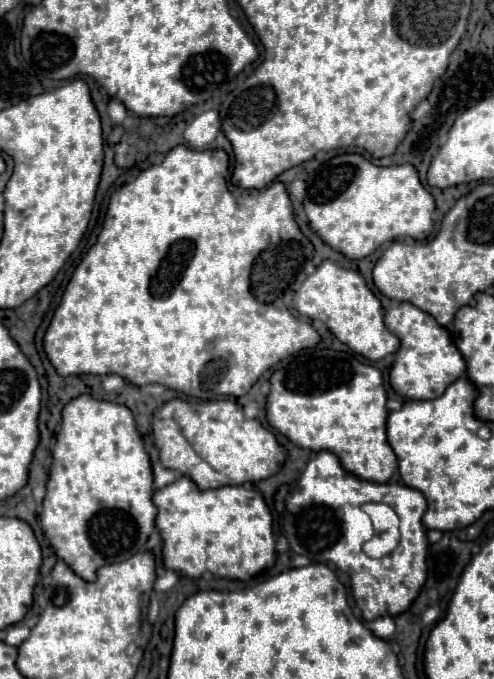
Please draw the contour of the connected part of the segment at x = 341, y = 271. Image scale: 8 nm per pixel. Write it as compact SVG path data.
M324 260L314 274L310 274L298 288L292 306L306 318L322 320L328 324L332 334L348 344L354 352L368 360L382 360L386 354L398 350L400 340L384 326L384 314L380 300L370 292L366 280L358 270L342 268L332 260Z

